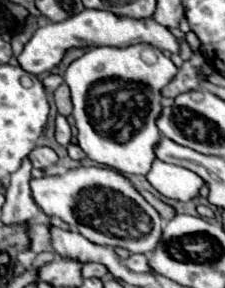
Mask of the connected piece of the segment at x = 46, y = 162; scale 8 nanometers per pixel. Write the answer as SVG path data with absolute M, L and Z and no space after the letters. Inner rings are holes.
M35 147L35 149L29 153L29 157L31 157L33 167L43 169L43 171L47 171L51 165L57 163L57 153L55 153L51 147Z

